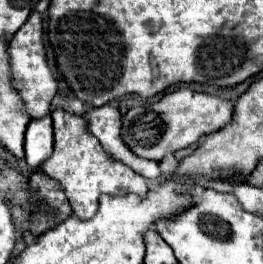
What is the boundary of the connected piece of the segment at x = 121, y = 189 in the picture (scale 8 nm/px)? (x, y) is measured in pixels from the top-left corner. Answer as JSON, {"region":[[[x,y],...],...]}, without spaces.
{"region":[[[62,108],[52,110],[54,120],[54,154],[40,166],[50,178],[58,180],[70,200],[74,214],[82,220],[92,218],[98,210],[98,196],[100,194],[128,194],[134,192],[144,196],[148,192],[146,180],[128,168],[124,162],[110,158],[110,154],[102,148],[98,138],[90,134],[88,120],[78,114],[70,114]]]}

